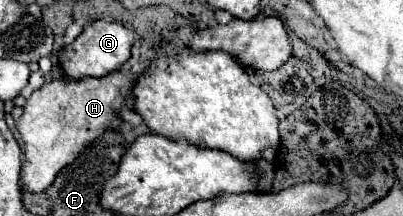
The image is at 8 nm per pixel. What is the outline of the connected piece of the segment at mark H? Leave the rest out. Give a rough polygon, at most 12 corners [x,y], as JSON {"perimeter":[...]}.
{"perimeter":[[137,75],[49,81],[25,103],[23,187],[119,123]]}

